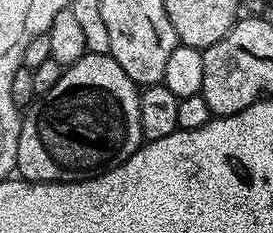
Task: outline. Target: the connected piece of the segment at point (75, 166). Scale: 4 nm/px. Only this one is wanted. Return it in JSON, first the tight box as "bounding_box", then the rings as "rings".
{"bounding_box":[16,53,144,183],"rings":[[[85,53],[82,59],[78,59],[78,63],[67,66],[64,74],[58,79],[58,83],[54,83],[54,87],[50,87],[50,91],[46,91],[43,95],[37,96],[23,114],[20,122],[20,138],[18,139],[18,159],[16,160],[16,169],[18,170],[19,176],[23,180],[33,183],[84,181],[87,177],[97,177],[114,167],[118,167],[123,161],[130,159],[130,155],[134,155],[134,151],[139,149],[144,141],[142,123],[138,119],[139,102],[140,89],[132,82],[130,75],[126,75],[126,71],[122,71],[122,67],[118,67],[118,63],[111,55],[107,53]]]}

